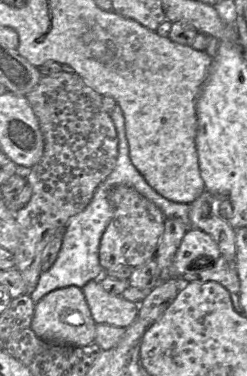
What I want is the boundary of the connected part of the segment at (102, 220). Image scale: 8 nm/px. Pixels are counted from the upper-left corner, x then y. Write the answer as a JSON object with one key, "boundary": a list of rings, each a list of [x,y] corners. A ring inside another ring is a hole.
{"boundary":[[[116,103],[110,116],[118,136],[118,155],[115,167],[106,179],[97,186],[89,204],[81,212],[72,216],[66,224],[62,245],[55,262],[48,270],[41,272],[35,289],[29,294],[35,304],[46,294],[56,289],[69,286],[83,288],[89,281],[99,280],[102,276],[106,276],[105,270],[99,262],[99,246],[102,235],[113,217],[113,207],[108,200],[108,192],[117,185],[134,188],[159,207],[166,218],[180,218],[186,224],[187,230],[192,227],[189,220],[190,204],[174,202],[157,193],[133,165],[129,157],[125,119],[119,104]]]}

